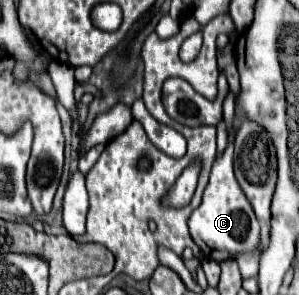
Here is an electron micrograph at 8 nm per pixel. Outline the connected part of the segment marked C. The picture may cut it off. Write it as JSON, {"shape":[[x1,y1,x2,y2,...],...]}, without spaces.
{"shape":[[225,116,224,121,226,122,229,131,227,150,225,150,221,156,217,156,217,158,215,158,215,162,213,162,213,166,211,166,209,182,207,182,207,186,205,186,205,192,203,192,203,202,201,202,201,206,199,206,197,210,193,210,193,214,191,214,191,218,189,218,189,230,191,230,191,238,193,238,193,240,195,240,195,244,201,248,201,252,205,254,205,258,211,258,211,260,215,260,215,262,225,262,225,260,229,260,229,258,235,258,235,256,239,256,241,252,247,252,247,250,253,250,253,248,257,248,257,246,259,246,259,222,257,222,257,218,255,218,255,214,253,214,253,208,249,206,249,202,247,202,245,194,241,192,241,188,239,188,239,184,237,184,237,180,235,180,233,169,235,130,233,129,233,122,227,122,227,120,225,120]]}

